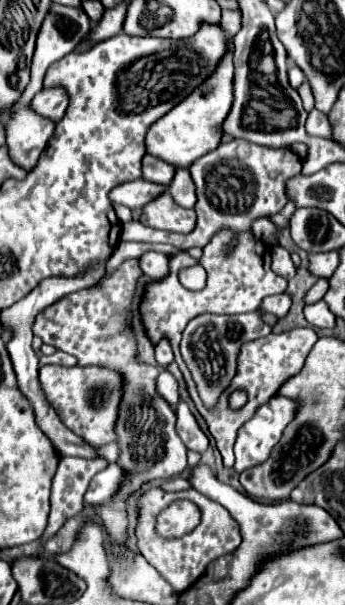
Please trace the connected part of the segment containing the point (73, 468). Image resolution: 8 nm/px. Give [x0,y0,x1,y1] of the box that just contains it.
[41,457,107,551]

